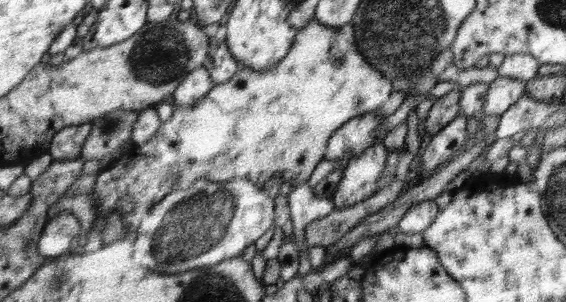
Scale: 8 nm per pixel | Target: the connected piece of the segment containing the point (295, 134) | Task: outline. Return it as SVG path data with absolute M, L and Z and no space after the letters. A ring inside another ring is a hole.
M313 19L305 27L301 27L301 31L297 31L295 41L289 51L287 51L287 55L275 67L269 67L267 71L251 71L249 67L239 66L237 73L227 83L214 85L213 89L203 99L197 101L195 105L191 105L191 107L174 106L171 119L162 122L159 128L157 128L157 132L153 134L149 141L141 145L131 145L128 150L125 149L123 151L121 157L115 158L107 168L97 174L93 191L91 191L91 195L95 199L95 207L97 207L96 217L97 219L111 218L114 214L117 215L117 211L119 211L120 223L129 232L137 232L141 220L145 218L147 211L149 211L149 207L153 207L155 203L159 203L167 195L165 189L173 191L173 189L189 187L197 179L201 178L209 179L213 183L231 181L231 179L237 178L249 179L253 173L255 173L255 181L261 181L262 185L263 181L271 179L275 173L281 173L281 171L287 171L287 169L295 169L301 163L301 159L309 159L309 163L313 163L313 167L315 167L319 161L324 159L327 141L335 133L335 130L339 129L341 125L345 125L352 117L365 115L371 110L380 108L387 101L389 95L393 93L391 83L391 79L381 75L381 71L377 70L377 67L373 69L373 65L369 65L365 61L365 57L357 51L355 39L353 39L353 26L348 24L343 27L329 27Z

